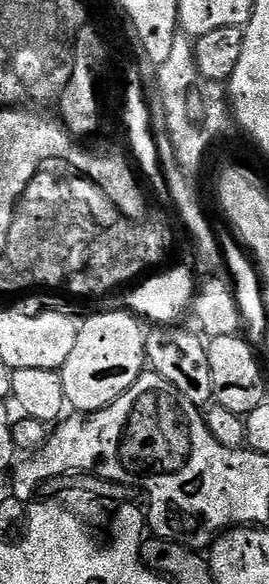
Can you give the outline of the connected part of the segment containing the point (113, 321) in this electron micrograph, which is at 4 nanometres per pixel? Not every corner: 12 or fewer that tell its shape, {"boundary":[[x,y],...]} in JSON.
{"boundary":[[122,308],[79,325],[67,403],[112,404],[144,373],[146,334]]}

